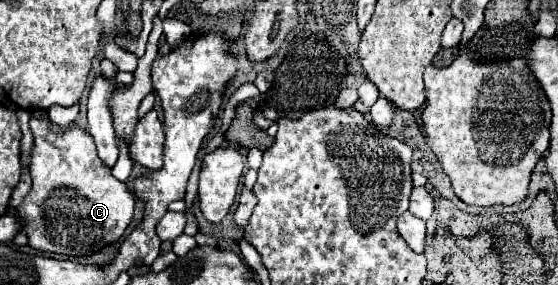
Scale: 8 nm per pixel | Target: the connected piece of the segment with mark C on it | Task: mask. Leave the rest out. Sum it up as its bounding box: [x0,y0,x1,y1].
[18,120,134,254]

